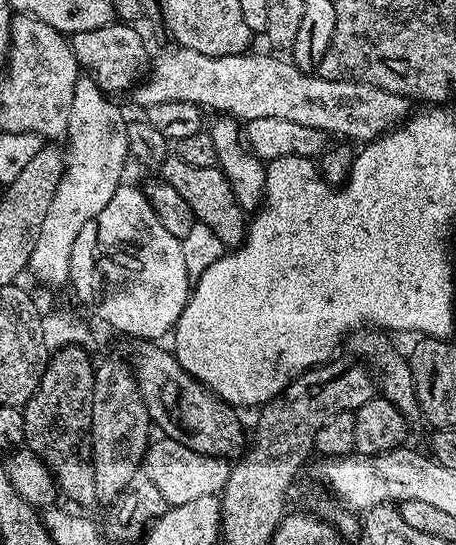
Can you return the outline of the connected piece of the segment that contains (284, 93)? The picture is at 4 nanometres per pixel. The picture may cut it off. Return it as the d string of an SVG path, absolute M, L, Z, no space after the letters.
M186 47L170 48L152 58L146 77L132 90L131 96L141 109L166 101L183 101L202 109L210 107L217 111L213 113L238 121L259 117L295 121L295 125L307 125L330 136L346 135L349 141L377 139L410 114L411 103L404 95L366 83L327 81L320 74L301 71L288 58L276 54L204 55Z

